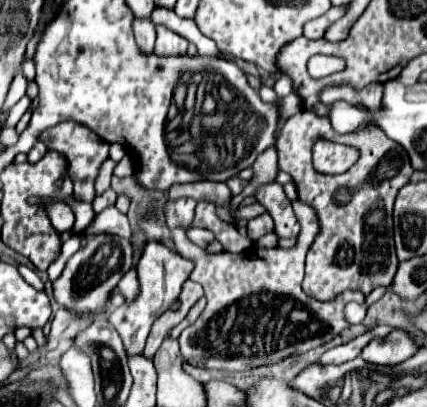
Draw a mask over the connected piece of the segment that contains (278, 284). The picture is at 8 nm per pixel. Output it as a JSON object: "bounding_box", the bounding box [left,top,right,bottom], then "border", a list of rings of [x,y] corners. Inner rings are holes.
{"bounding_box":[173,200,365,372],"border":[[[295,200],[293,210],[295,216],[299,216],[301,232],[297,236],[297,244],[291,248],[267,250],[253,246],[253,250],[241,254],[207,254],[203,248],[187,240],[181,230],[173,232],[173,240],[175,246],[179,246],[179,254],[187,260],[193,260],[195,264],[191,280],[203,286],[207,298],[203,314],[179,336],[185,362],[193,366],[233,372],[251,370],[263,364],[281,362],[291,354],[303,354],[307,350],[313,350],[349,328],[349,322],[345,318],[345,306],[353,300],[365,304],[365,296],[359,290],[351,290],[335,300],[321,302],[303,292],[301,282],[305,254],[319,228],[311,206]]]}

